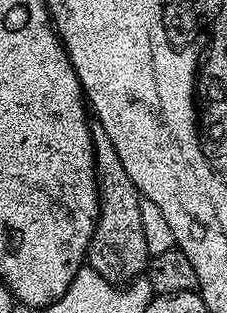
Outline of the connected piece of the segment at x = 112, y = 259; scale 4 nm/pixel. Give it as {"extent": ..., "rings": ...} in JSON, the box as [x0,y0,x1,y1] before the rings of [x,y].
{"extent":[86,121,149,285],"rings":[[[98,121],[91,123],[91,144],[99,180],[99,215],[87,246],[86,262],[94,271],[101,273],[105,281],[126,285],[140,278],[149,262],[142,225],[143,199],[137,185],[133,185],[133,177],[125,173],[125,165],[121,165],[121,157],[117,157],[117,149],[113,149],[113,141],[109,141],[109,133],[101,129]]]}

